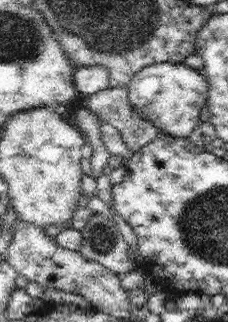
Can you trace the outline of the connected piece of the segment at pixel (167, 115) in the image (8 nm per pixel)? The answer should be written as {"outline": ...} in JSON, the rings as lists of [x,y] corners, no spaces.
{"outline":[[[162,62],[150,66],[133,78],[129,87],[131,103],[162,132],[180,138],[192,136],[211,98],[211,82],[204,72],[183,63]]]}

